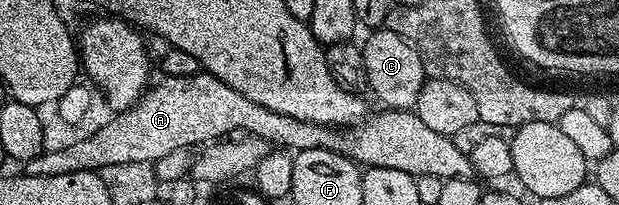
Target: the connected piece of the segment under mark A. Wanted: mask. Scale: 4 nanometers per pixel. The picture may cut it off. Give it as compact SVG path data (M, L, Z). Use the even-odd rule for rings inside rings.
M196 72L185 76L163 76L160 82L150 87L138 102L133 103L127 110L115 112L103 128L98 129L93 136L87 136L77 144L69 148L56 151L44 150L33 160L25 163L25 173L29 176L65 176L69 172L85 172L86 170L101 171L104 167L129 164L130 162L146 162L153 164L161 160L161 156L178 150L190 151L191 146L202 148L209 142L217 142L226 139L234 130L244 130L244 135L252 138L263 138L271 143L272 147L282 148L288 152L298 152L309 148L321 148L332 150L350 158L352 162L363 168L376 166L377 168L397 168L406 174L432 174L444 178L470 178L471 155L461 152L453 144L450 136L441 132L433 132L422 120L415 115L414 109L388 110L380 109L380 114L372 113L364 117L362 122L356 122L353 126L336 128L322 126L321 124L309 124L305 120L293 120L293 116L281 116L281 112L273 112L269 108L261 108L261 104L253 104L253 100L246 99L233 88L221 80L217 80L212 74Z

